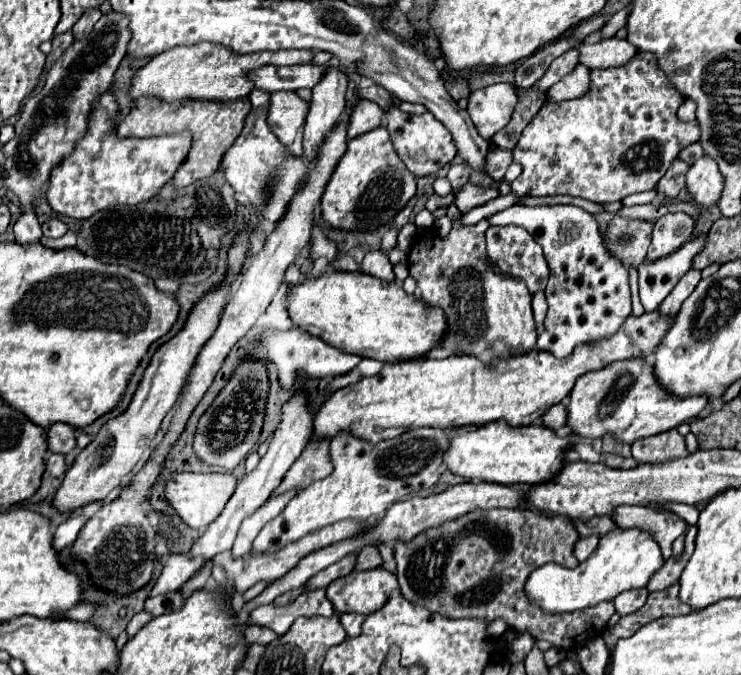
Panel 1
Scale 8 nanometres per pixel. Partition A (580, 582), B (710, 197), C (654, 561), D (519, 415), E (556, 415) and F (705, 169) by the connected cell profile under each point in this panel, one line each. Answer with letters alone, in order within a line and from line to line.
A C
B F
D
E

